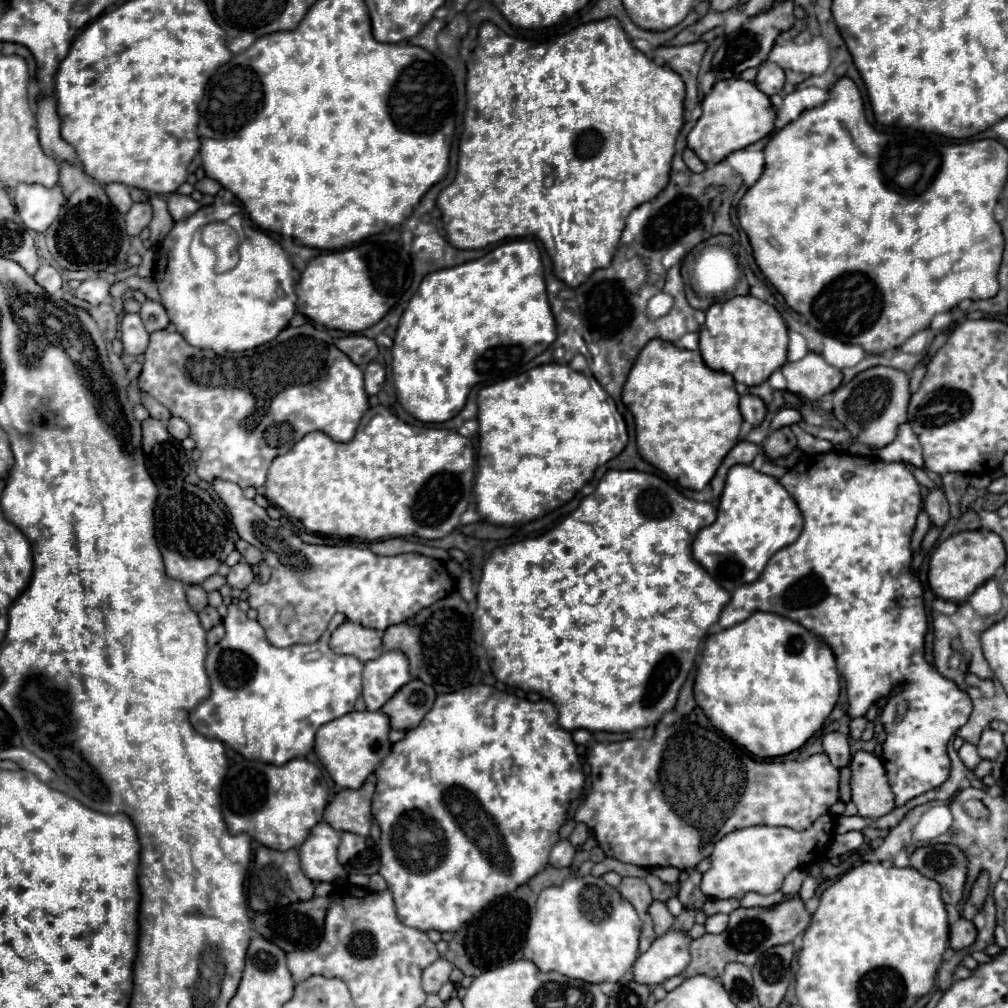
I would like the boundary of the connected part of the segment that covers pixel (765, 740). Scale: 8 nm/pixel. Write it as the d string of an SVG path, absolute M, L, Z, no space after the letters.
M754 612L744 622L710 634L694 676L694 698L710 724L762 760L804 746L830 716L838 694L840 676L828 644L774 612Z

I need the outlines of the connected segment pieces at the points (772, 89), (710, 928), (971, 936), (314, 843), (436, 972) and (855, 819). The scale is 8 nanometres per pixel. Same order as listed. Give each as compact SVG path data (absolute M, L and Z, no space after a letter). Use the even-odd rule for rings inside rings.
M762 62L760 68L758 68L758 76L756 76L754 84L766 96L780 94L782 86L784 86L784 70L778 64L774 64L774 62Z
M726 914L710 916L704 926L706 926L706 932L710 932L710 934L720 934L720 932L724 932L724 930L728 928L728 916L726 916Z
M960 918L954 926L950 926L950 948L964 950L970 948L976 940L976 926L970 920Z
M320 822L312 828L308 840L300 846L300 862L304 874L314 882L340 884L348 876L336 858L340 844L340 832L336 832L326 822Z
M438 958L434 964L430 964L424 974L422 974L422 988L424 992L438 992L446 982L452 972L452 964L444 958Z
M838 816L836 818L836 832L844 834L850 830L864 830L866 826L870 826L870 818L860 818L860 816Z

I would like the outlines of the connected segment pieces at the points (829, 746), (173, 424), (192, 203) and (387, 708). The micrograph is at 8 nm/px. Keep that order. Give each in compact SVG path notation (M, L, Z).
M832 731L824 734L822 737L822 746L824 752L828 754L830 762L836 768L844 768L850 764L850 747L848 736L842 732Z
M170 418L166 426L168 426L168 432L172 432L172 436L176 436L176 440L184 440L190 434L190 428L182 418Z
M170 194L168 196L168 210L176 222L186 220L186 216L192 216L196 210L200 210L200 204L192 196L180 196Z
M410 680L380 710L390 718L392 728L412 730L430 712L434 700L436 692L432 686L420 680Z

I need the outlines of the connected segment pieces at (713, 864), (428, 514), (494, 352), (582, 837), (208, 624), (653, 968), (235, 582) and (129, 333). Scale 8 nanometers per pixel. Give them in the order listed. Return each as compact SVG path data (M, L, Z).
M832 814L820 816L808 830L796 832L790 828L752 826L726 834L710 856L710 868L702 876L702 892L708 898L736 898L740 900L748 892L772 894L778 892L786 874L794 868L804 868L818 862L828 850L834 834Z
M376 406L362 416L356 436L348 444L334 442L324 432L310 432L304 436L284 456L274 458L264 488L272 504L316 534L360 538L366 542L406 536L436 540L458 528L460 516L472 496L472 480L474 446L468 438L454 430L410 426L384 406Z
M512 240L512 242L496 246L492 252L488 252L480 260L472 260L472 262L466 262L466 264L460 264L454 268L432 272L422 280L418 292L414 294L414 298L410 300L408 308L404 310L404 314L400 318L400 324L398 324L398 330L394 336L394 346L392 346L392 358L394 360L392 360L392 364L386 367L387 378L392 381L393 386L396 386L396 396L398 396L398 402L402 404L402 408L408 414L412 414L416 420L420 420L420 422L446 422L446 420L454 418L464 408L466 396L468 396L472 386L482 384L482 382L494 384L494 382L500 382L508 376L520 374L524 370L520 366L528 364L532 358L542 354L554 340L556 340L556 324L554 324L554 316L552 316L548 298L546 298L546 286L544 286L538 246L534 240Z
M576 824L574 832L572 832L572 836L570 836L572 846L582 846L582 844L586 842L586 838L588 838L588 828L586 828L584 824Z
M206 606L204 612L200 612L198 616L200 616L200 622L202 622L202 626L204 626L206 630L210 630L210 628L216 626L216 624L222 624L220 614L218 614L216 608L212 608L212 606Z
M668 930L656 938L648 952L634 962L634 980L654 986L682 974L690 964L690 940L684 930Z
M238 562L236 566L230 568L226 580L228 580L228 586L244 590L244 588L248 588L248 584L254 580L254 572L252 572L252 568L250 568L246 562Z
M126 314L122 318L120 330L122 330L122 344L124 344L126 354L140 356L148 348L150 334L146 332L138 314Z

